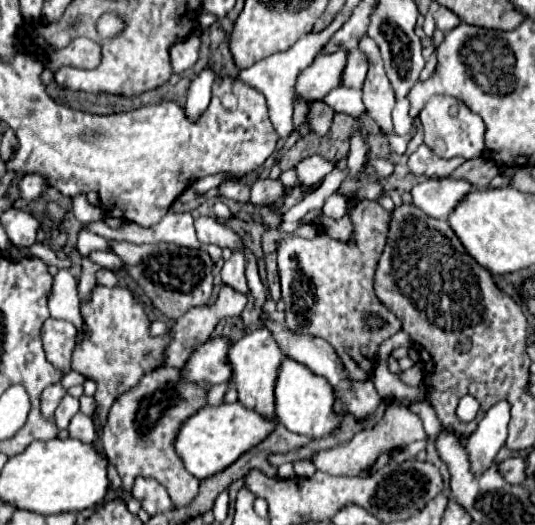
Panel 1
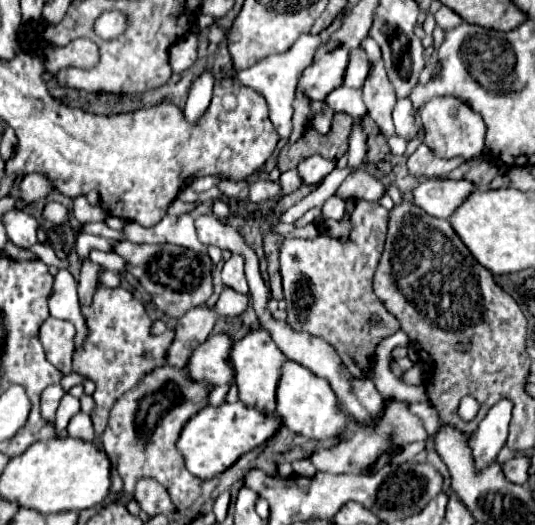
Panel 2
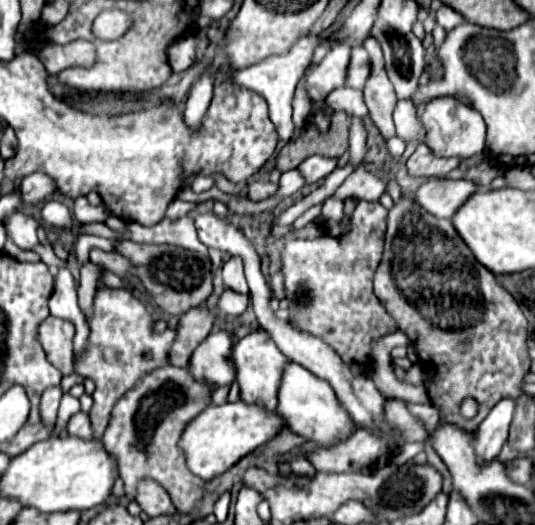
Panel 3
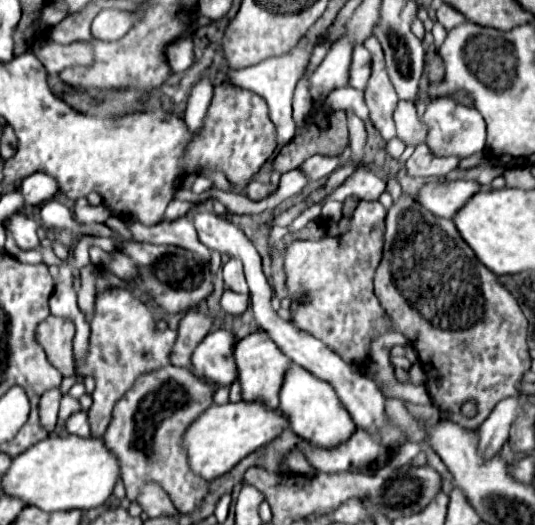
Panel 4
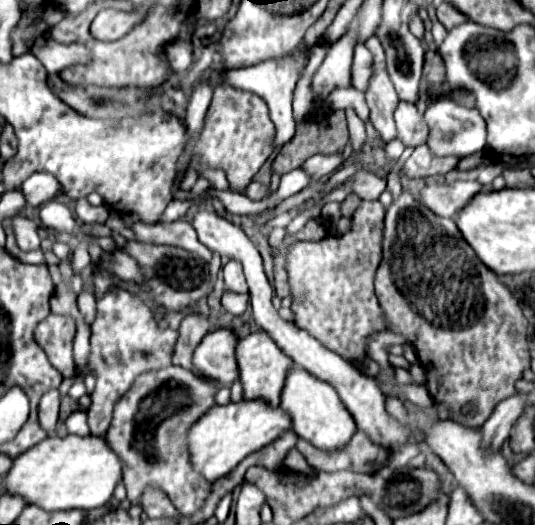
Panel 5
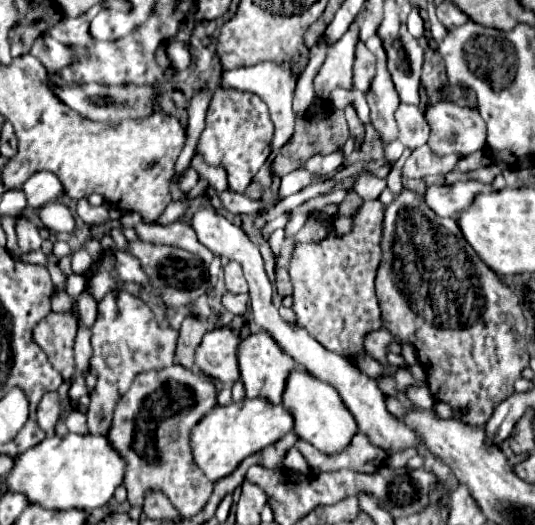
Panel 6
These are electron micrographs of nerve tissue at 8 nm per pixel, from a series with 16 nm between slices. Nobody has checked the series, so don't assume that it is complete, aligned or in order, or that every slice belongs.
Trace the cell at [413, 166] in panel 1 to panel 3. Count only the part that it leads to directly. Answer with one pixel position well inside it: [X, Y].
[423, 163]

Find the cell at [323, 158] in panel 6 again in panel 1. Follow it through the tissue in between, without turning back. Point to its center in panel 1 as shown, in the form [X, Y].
[313, 170]

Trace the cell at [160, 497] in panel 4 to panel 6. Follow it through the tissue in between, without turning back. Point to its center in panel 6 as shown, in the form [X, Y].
[155, 507]

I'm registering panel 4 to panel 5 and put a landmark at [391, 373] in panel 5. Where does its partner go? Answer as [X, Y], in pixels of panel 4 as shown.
[391, 373]

